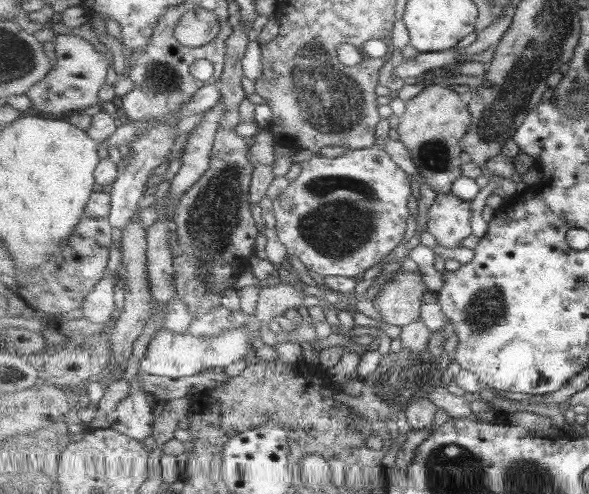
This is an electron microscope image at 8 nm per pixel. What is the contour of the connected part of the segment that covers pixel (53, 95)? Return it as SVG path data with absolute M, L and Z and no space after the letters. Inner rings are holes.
M56 35L56 61L54 68L36 83L26 94L31 98L33 108L45 115L61 115L75 109L100 107L99 91L112 77L113 58L97 51L89 41L77 35Z

